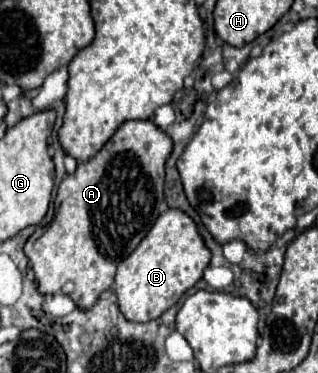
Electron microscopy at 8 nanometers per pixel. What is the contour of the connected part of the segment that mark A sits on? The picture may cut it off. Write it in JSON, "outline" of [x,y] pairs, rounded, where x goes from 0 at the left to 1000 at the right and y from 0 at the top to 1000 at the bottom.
{"outline":[[[409,322],[409,327],[390,327],[390,332],[365,349],[365,359],[327,386],[327,397],[321,397],[296,424],[283,424],[277,434],[252,434],[245,450],[239,450],[239,461],[220,466],[220,472],[208,472],[208,477],[195,483],[195,493],[182,499],[182,520],[176,520],[176,542],[189,542],[189,547],[182,547],[182,558],[176,558],[176,574],[170,574],[170,590],[164,590],[157,611],[145,611],[126,638],[88,643],[82,660],[75,660],[75,681],[82,681],[88,702],[94,702],[94,718],[107,724],[113,761],[119,761],[119,783],[126,783],[126,788],[189,788],[189,783],[195,783],[195,767],[220,756],[220,761],[233,767],[233,777],[226,777],[214,794],[239,810],[239,820],[245,820],[252,831],[277,831],[277,826],[296,820],[296,810],[314,799],[314,788],[358,761],[365,713],[371,713],[403,681],[415,681],[415,670],[428,670],[428,660],[440,654],[440,643],[453,638],[453,627],[465,627],[465,617],[472,617],[478,601],[491,595],[491,584],[528,563],[522,536],[516,536],[516,434],[528,429],[528,413],[535,413],[535,408],[541,408],[541,375],[535,375],[528,359],[509,354],[478,322]]]}

